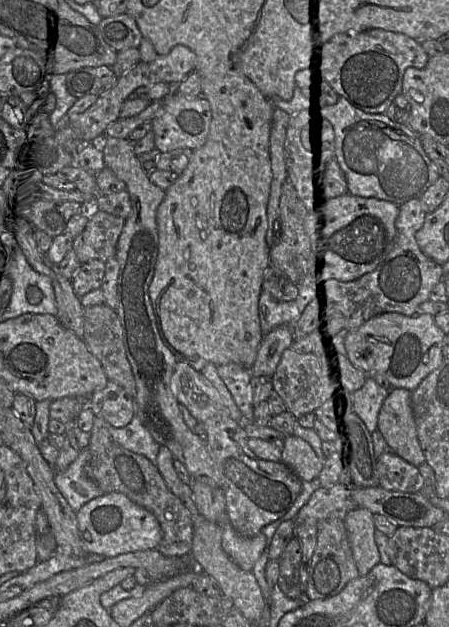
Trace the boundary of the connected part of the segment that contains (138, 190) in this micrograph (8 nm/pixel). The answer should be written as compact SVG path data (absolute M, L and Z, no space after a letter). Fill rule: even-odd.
M104 137L97 138L92 143L103 152L106 168L111 169L118 179L126 184L126 190L131 200L131 213L125 219L123 230L120 234L116 259L119 262L119 276L117 282L117 306L114 309L121 321L123 342L127 358L130 362L136 383L136 395L134 396L135 414L141 423L150 432L153 439L160 445L166 446L172 452L174 459L182 462L193 479L206 477L207 483L212 487L220 487L220 474L208 449L206 440L195 434L185 423L180 403L171 388L171 378L177 363L176 356L162 341L154 314L153 305L149 295L149 286L154 276L155 263L158 252L158 227L156 222L157 209L164 199L165 190L150 181L149 174L142 168L138 156L134 152L134 142L128 138Z

